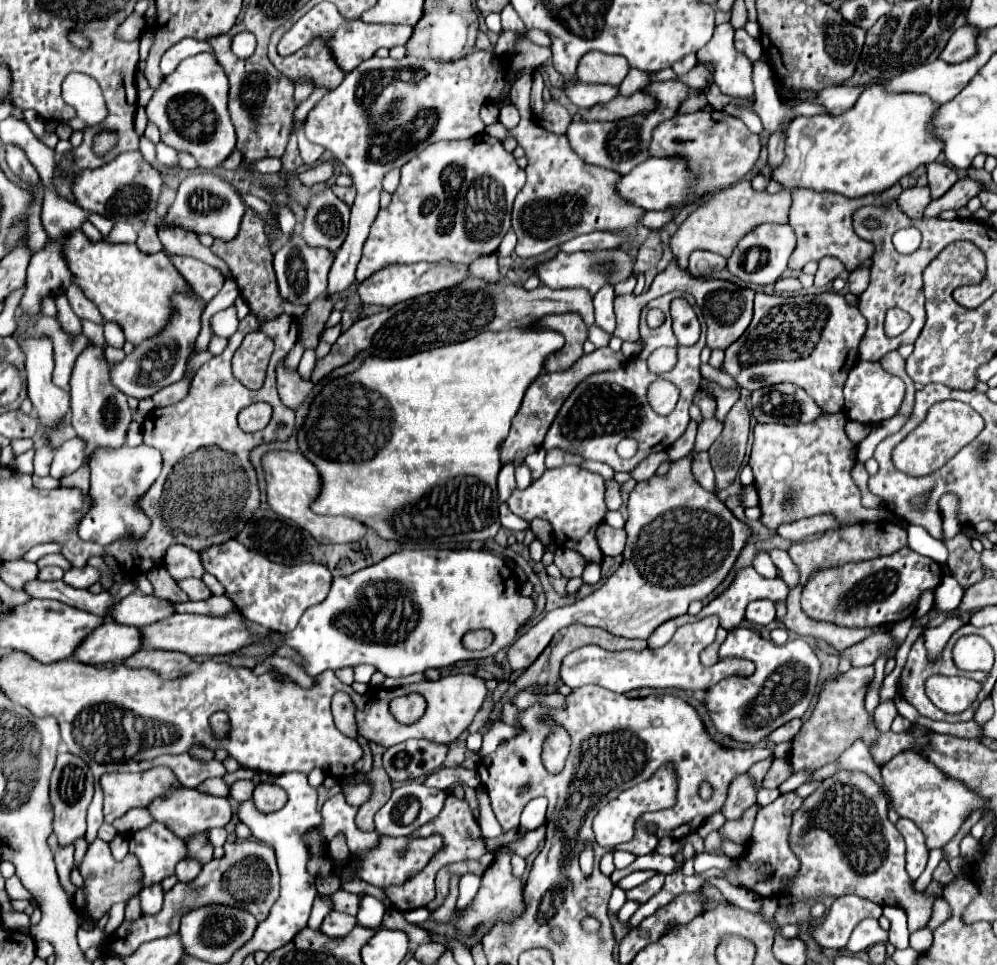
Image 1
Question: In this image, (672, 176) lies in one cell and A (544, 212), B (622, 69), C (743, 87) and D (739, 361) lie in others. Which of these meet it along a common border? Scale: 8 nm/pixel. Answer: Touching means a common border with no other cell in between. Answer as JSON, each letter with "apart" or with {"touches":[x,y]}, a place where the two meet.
{"A":{"touches":[624,199]},"B":"apart","C":"apart","D":"apart"}

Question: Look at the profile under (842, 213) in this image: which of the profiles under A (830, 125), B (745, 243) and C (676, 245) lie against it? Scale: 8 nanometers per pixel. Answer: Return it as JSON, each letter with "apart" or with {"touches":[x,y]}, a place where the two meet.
{"A":{"touches":[844,195]},"B":{"touches":[795,242]},"C":{"touches":[789,207]}}

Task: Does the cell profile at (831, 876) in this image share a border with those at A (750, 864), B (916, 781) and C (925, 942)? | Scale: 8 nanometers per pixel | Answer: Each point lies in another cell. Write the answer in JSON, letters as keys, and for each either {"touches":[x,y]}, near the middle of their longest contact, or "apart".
{"A":{"touches":[791,848]},"B":{"touches":[886,796]},"C":{"touches":[918,929]}}

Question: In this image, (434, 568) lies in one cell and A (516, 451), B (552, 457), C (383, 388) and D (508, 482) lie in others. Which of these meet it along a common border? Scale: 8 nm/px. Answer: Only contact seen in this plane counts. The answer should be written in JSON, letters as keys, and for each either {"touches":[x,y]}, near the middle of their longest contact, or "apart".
{"A":"apart","B":"apart","C":{"touches":[429,548]},"D":"apart"}

